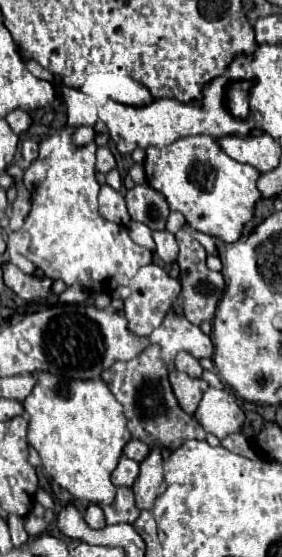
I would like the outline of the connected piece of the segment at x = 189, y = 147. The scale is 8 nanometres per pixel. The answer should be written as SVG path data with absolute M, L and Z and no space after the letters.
M212 136L180 138L164 148L148 148L144 170L148 184L166 196L170 210L182 212L194 230L224 242L240 238L244 222L260 198L256 188L260 172L224 154Z

